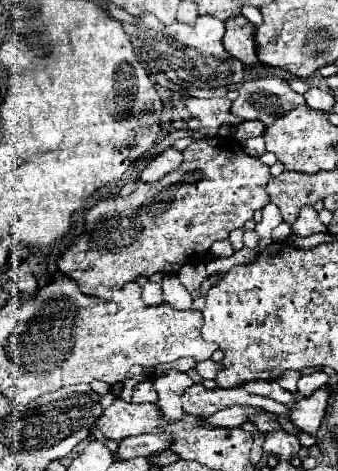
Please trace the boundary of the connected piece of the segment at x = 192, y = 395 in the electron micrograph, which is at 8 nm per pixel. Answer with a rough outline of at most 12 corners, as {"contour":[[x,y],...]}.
{"contour":[[207,389],[183,393],[183,411],[209,417],[231,405],[257,405],[275,415],[289,409],[245,389]]}

